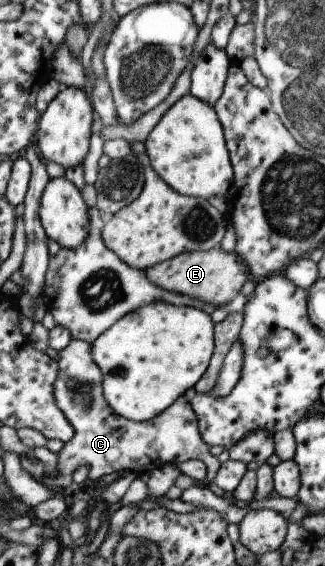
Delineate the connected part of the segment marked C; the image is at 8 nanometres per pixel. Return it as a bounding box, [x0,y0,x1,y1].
[42,339,222,489]

